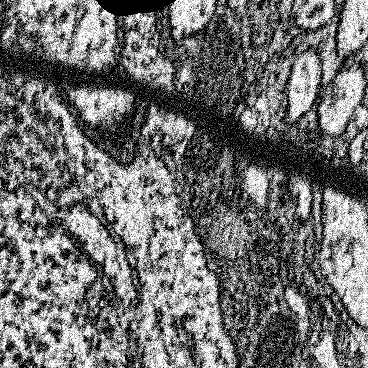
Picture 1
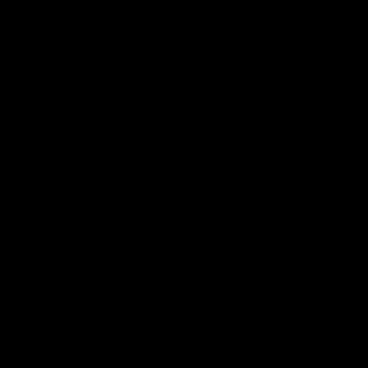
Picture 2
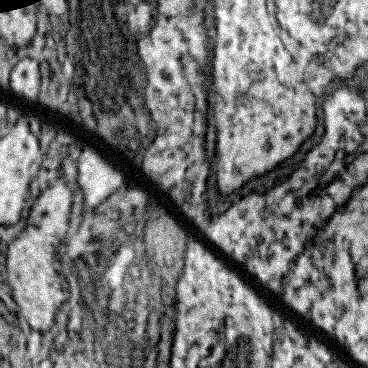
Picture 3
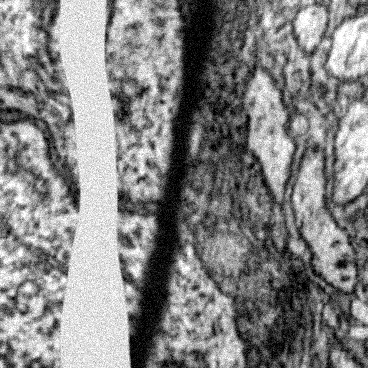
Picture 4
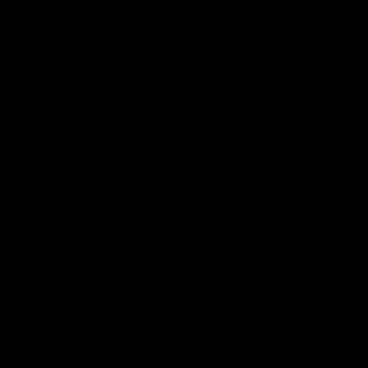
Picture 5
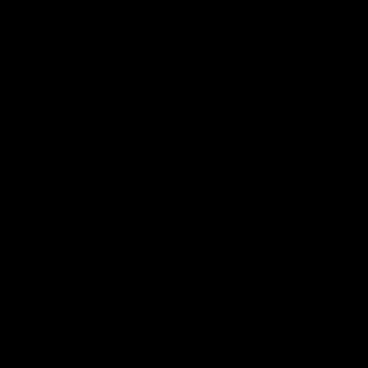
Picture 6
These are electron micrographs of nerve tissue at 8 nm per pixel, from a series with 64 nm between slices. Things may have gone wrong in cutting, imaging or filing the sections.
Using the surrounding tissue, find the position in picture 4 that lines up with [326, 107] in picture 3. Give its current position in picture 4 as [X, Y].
[41, 125]

